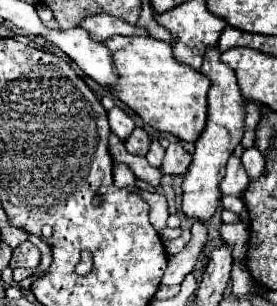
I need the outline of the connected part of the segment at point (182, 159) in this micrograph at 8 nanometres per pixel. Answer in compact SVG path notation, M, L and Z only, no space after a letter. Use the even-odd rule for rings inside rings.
M171 143L165 151L165 159L163 159L163 173L167 175L183 175L189 165L191 165L191 155L183 149L181 143Z

